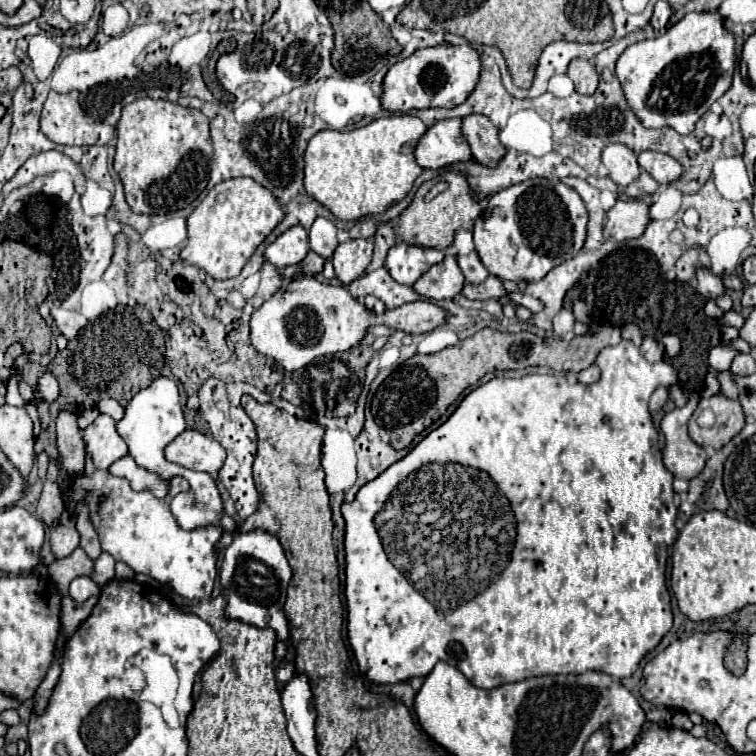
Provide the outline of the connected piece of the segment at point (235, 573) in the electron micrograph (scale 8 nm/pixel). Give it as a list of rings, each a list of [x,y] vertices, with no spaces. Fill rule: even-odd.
[[[248,531],[236,533],[232,543],[224,551],[224,559],[220,565],[220,583],[224,587],[224,595],[228,599],[226,617],[238,619],[256,627],[272,627],[278,633],[278,649],[276,649],[276,681],[278,689],[282,689],[282,681],[290,677],[292,665],[284,661],[286,645],[284,639],[288,637],[288,621],[284,615],[284,601],[286,601],[286,587],[292,577],[292,569],[284,555],[284,549],[278,537],[266,531]]]

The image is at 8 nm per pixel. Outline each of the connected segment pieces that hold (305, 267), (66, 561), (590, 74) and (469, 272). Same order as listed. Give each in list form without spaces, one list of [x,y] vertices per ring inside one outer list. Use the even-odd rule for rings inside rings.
[[[308,251],[308,255],[302,259],[302,263],[284,269],[284,275],[288,275],[288,277],[294,277],[294,275],[318,275],[318,273],[322,273],[324,263],[326,263],[324,257],[320,257],[314,251]]]
[[[78,547],[72,551],[72,555],[50,563],[48,575],[50,575],[50,581],[56,585],[56,589],[60,591],[60,595],[68,595],[70,581],[76,577],[82,577],[82,575],[90,575],[92,565],[94,565],[94,561],[84,553],[82,547]]]
[[[572,59],[568,67],[568,77],[574,81],[576,91],[582,95],[592,95],[598,89],[598,73],[594,65],[586,59]]]
[[[468,253],[468,255],[458,255],[456,257],[458,267],[464,273],[466,283],[482,283],[490,273],[486,271],[486,267],[482,265],[480,257],[476,253]]]

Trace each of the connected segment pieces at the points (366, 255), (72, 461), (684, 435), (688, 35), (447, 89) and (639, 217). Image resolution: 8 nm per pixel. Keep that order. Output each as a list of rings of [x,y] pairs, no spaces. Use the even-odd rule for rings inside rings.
[[[352,239],[352,241],[340,243],[332,255],[336,277],[346,285],[358,279],[370,265],[372,253],[374,253],[372,239]]]
[[[60,411],[56,417],[56,433],[58,433],[58,451],[62,455],[62,467],[68,471],[70,481],[84,471],[84,441],[80,429],[76,427],[76,415],[70,411]]]
[[[690,393],[684,407],[668,411],[660,421],[660,431],[666,439],[662,457],[666,469],[680,479],[696,477],[706,463],[706,451],[688,435],[688,419],[700,401],[698,393]]]
[[[718,11],[686,13],[676,25],[656,39],[630,45],[616,63],[616,77],[622,83],[628,105],[644,127],[672,127],[690,135],[696,121],[732,85],[736,65],[736,39],[726,29]]]
[[[436,45],[418,49],[394,63],[384,77],[382,107],[390,113],[408,113],[428,107],[458,107],[474,91],[480,79],[480,51],[466,45]]]
[[[626,199],[618,201],[606,219],[606,227],[610,229],[610,237],[624,241],[640,237],[650,223],[650,207],[642,199]]]

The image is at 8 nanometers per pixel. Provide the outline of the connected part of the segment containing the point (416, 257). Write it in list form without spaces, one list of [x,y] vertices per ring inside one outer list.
[[[396,241],[396,245],[388,251],[386,267],[394,281],[402,285],[412,285],[422,273],[426,273],[432,265],[440,263],[442,259],[444,253],[438,249]]]

